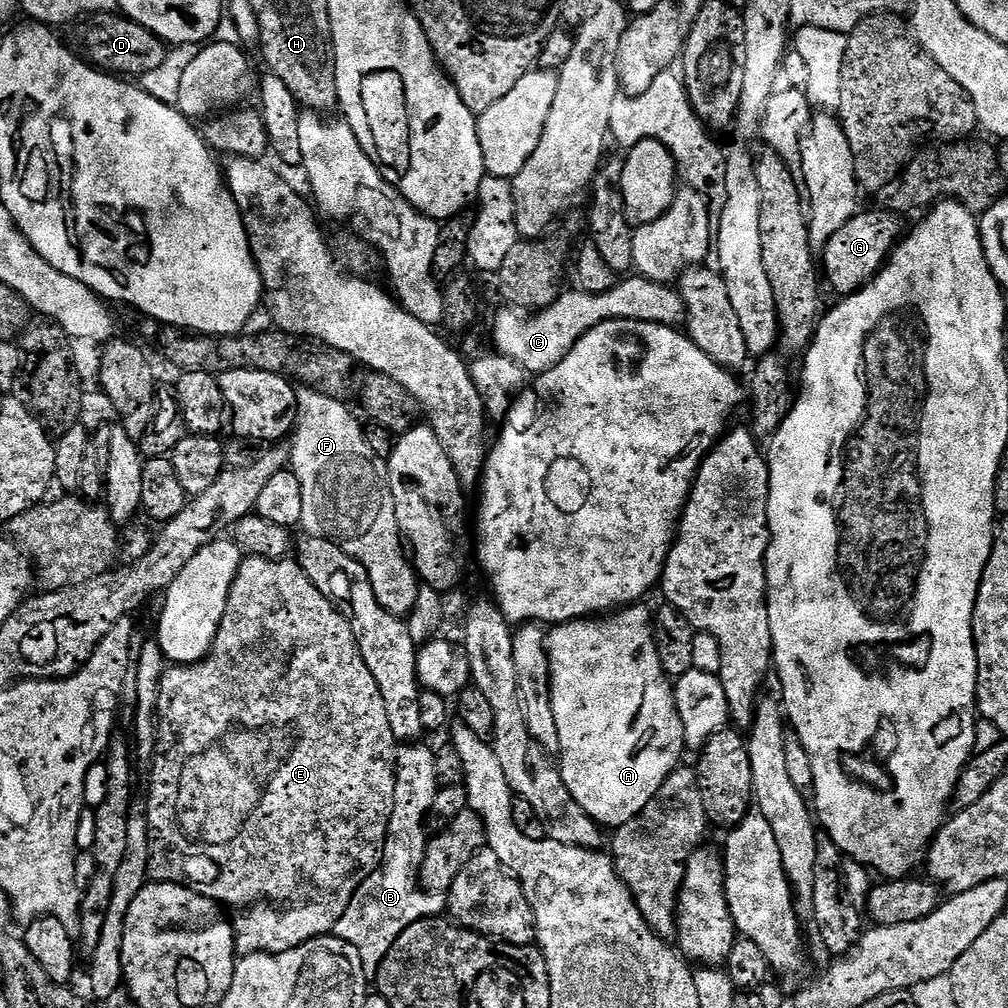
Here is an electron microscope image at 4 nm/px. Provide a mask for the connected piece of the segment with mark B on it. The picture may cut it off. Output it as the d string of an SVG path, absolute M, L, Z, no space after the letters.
M408 742L396 754L396 785L394 786L394 810L390 814L388 836L384 839L384 851L380 857L380 866L375 868L362 882L362 886L354 894L350 906L342 914L334 929L335 935L350 942L354 950L358 950L358 958L362 958L362 973L365 977L375 977L378 966L382 966L382 958L390 954L390 946L414 922L436 918L445 911L446 896L442 892L425 892L420 886L420 867L424 861L424 848L428 845L426 833L428 811L434 802L438 791L436 775L434 774L435 751L427 748L424 742Z

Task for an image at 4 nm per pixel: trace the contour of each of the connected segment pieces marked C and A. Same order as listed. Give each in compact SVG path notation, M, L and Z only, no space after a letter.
M639 274L621 279L605 292L561 291L560 296L551 306L533 312L526 308L511 306L504 306L501 309L492 320L492 340L496 343L495 351L518 362L528 374L545 372L558 362L562 362L562 358L570 354L572 347L584 334L607 320L641 320L676 326L686 316L684 300L679 291L670 286L656 284L653 280L648 280Z
M625 606L603 618L585 618L572 620L569 624L555 625L547 633L548 661L550 662L550 682L552 683L552 706L554 708L554 722L558 722L558 767L561 778L566 782L566 790L582 806L589 821L605 824L608 830L621 828L630 818L634 818L658 794L662 782L681 763L680 755L686 752L684 747L684 731L682 718L678 718L678 706L673 681L664 672L662 662L658 658L656 649L656 633L654 631L654 612L650 607Z

